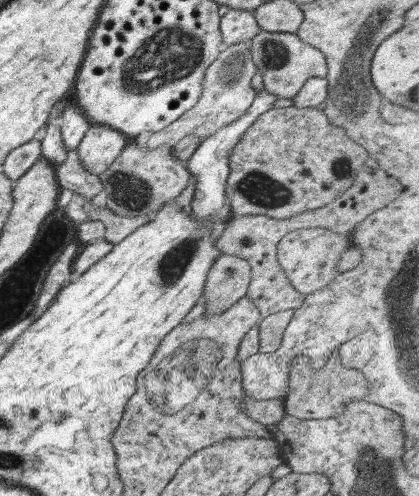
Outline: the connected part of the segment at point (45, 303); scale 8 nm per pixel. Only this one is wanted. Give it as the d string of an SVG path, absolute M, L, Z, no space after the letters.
M77 242L66 246L66 249L56 259L56 262L50 267L45 276L41 293L39 294L35 310L38 314L44 313L45 310L53 304L57 294L68 284L68 276L73 269L73 262L78 252Z

